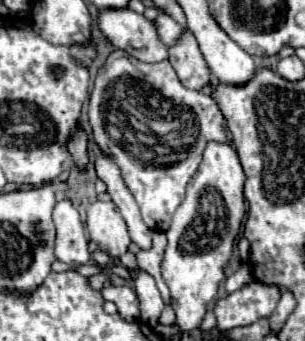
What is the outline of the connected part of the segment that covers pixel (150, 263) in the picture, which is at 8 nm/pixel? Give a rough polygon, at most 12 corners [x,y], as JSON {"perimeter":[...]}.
{"perimeter":[[156,231],[152,247],[138,251],[138,267],[154,277],[164,303],[170,293],[160,275],[166,235]]}

